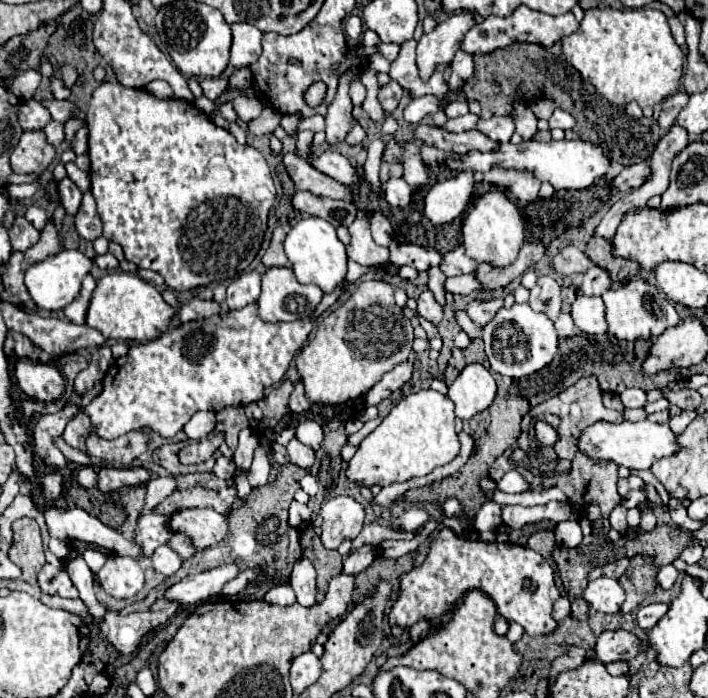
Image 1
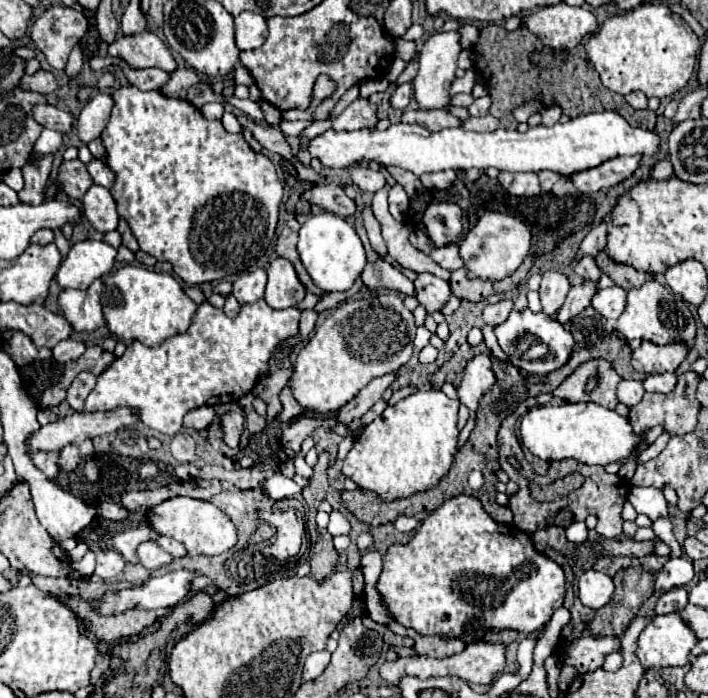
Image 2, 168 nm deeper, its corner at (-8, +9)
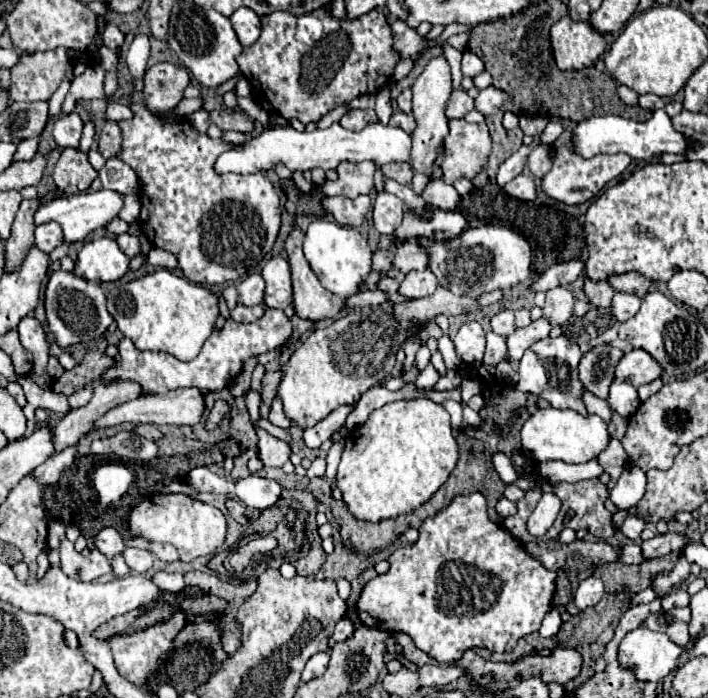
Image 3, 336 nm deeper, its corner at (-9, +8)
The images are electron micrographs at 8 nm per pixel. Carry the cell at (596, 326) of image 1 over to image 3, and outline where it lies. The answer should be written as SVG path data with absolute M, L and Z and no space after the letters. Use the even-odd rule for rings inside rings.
M615 292L613 302L611 302L611 312L613 312L613 316L615 316L619 322L625 322L625 320L629 320L633 314L637 314L639 306L641 306L641 298L637 298L635 294Z

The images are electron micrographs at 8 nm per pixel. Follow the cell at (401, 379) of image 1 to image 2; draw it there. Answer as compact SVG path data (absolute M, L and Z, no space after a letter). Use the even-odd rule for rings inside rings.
M388 373L388 375L382 375L382 377L376 377L372 379L350 403L346 403L344 407L340 407L334 415L334 421L340 423L340 425L348 425L352 419L360 419L384 393L386 387L392 385L392 381L396 379L396 373Z

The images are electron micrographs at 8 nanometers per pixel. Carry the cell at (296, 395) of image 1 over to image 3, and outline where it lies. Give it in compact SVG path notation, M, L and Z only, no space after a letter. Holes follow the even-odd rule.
M275 398L273 400L273 406L271 406L271 414L269 414L269 422L279 426L279 428L289 428L291 426L291 420L285 416L285 410L283 410L283 402L281 398Z

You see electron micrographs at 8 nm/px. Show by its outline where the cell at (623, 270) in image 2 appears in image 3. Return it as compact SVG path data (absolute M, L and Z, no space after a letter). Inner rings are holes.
M625 272L625 274L613 274L609 276L609 284L619 290L619 292L627 292L627 294L635 294L635 296L645 296L651 288L651 280L637 274L637 272Z

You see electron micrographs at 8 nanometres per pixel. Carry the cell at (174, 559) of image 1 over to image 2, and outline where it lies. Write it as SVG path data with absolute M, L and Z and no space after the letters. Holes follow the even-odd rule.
M154 541L140 543L136 549L136 555L140 559L140 565L146 569L158 569L158 567L168 565L172 561L172 557L164 549L160 549Z

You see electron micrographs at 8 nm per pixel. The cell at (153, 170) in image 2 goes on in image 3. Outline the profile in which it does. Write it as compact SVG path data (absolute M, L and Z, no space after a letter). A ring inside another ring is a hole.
M131 102L133 118L121 120L121 152L119 160L129 164L139 178L141 216L139 228L149 242L161 250L175 254L185 278L193 284L223 284L233 282L249 274L273 248L281 224L281 204L273 184L263 172L255 174L219 174L215 172L215 160L225 150L235 148L221 138L211 138L207 132L199 132L189 118L163 118L153 114L145 104Z

